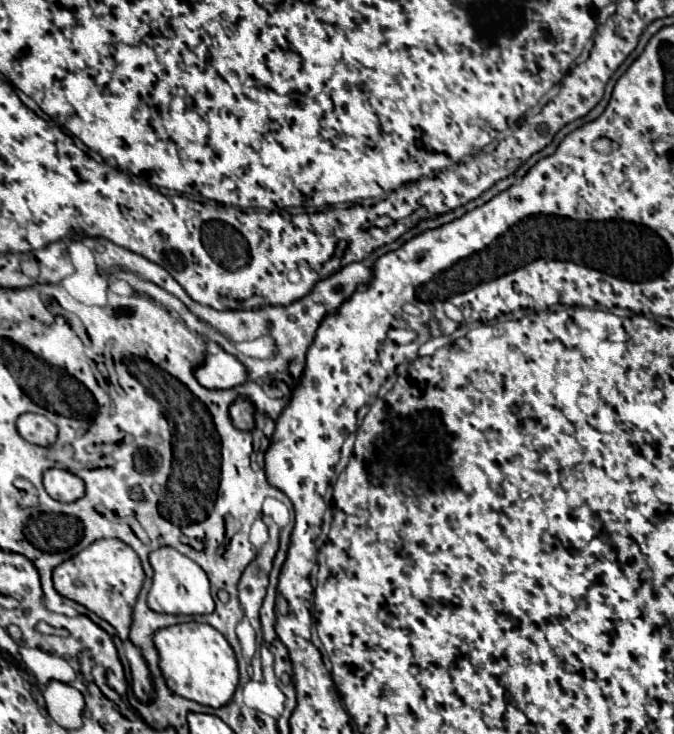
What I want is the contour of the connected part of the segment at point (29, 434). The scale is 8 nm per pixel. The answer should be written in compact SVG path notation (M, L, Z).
M24 413L16 421L18 433L32 445L52 445L56 441L56 425L38 413Z

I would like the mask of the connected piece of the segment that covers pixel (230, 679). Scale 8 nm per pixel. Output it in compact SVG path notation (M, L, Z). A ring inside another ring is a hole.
M182 623L160 629L154 635L160 653L160 669L174 693L200 705L220 709L232 701L238 687L238 663L230 643L210 625Z

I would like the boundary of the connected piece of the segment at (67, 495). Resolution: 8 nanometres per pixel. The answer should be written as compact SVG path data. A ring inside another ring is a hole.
M48 469L42 475L46 493L56 501L76 501L84 495L84 481L64 469Z

